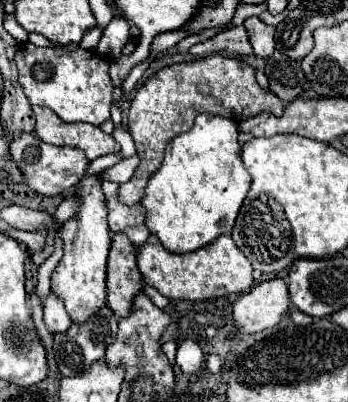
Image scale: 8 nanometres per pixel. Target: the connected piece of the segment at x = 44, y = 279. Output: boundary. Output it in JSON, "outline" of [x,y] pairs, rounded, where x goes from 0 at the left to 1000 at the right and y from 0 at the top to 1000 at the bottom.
{"outline":[[[161,590],[161,619],[155,619],[155,629],[115,659],[115,669],[109,669],[109,709],[103,709],[103,729],[126,744],[126,734],[132,734],[132,724],[144,724],[144,684],[149,684],[149,674],[155,674],[155,664],[167,659],[167,649],[178,644],[178,600],[172,600],[172,590]]]}

